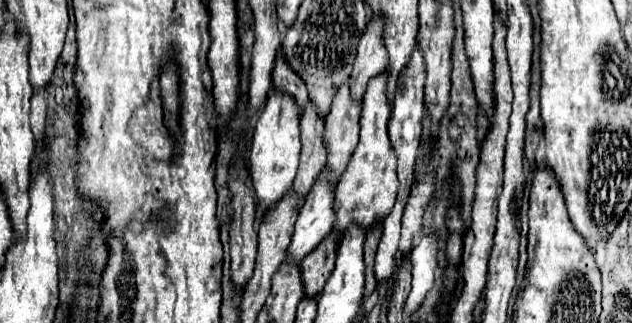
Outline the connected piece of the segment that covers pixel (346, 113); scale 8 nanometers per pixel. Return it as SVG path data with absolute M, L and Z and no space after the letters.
M350 77L340 85L328 113L328 165L332 171L344 171L358 143L362 101L352 97Z

